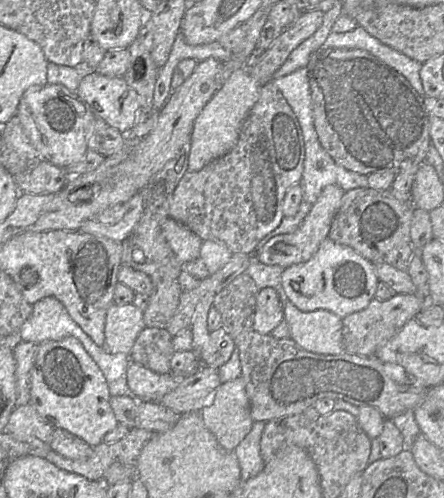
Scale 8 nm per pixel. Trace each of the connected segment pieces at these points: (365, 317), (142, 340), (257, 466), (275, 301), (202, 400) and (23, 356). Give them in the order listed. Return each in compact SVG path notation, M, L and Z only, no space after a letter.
M420 289L417 293L395 293L387 300L374 297L363 310L345 316L342 328L345 351L362 356L374 354L421 311L424 293L425 289Z
M145 327L129 354L131 361L159 374L170 373L170 360L174 352L172 339L166 329Z
M264 421L254 422L250 432L234 449L241 470L241 482L258 475L265 465L260 453L260 441L265 425Z
M271 287L259 290L253 319L253 330L270 334L284 319L284 311L278 291Z
M200 365L193 373L159 401L163 406L180 414L200 413L211 404L212 397L221 384L218 368Z
M20 341L13 349L16 362L16 406L24 405L30 400L30 372L34 365L37 344Z

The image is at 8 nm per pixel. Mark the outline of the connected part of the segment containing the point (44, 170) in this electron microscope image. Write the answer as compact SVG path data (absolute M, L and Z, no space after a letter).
M41 160L30 172L12 177L20 193L32 195L56 193L67 183L64 170L45 160Z

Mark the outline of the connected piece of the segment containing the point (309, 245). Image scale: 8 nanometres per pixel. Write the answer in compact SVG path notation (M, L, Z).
M337 185L326 186L295 232L273 237L261 250L256 249L253 256L262 264L278 265L283 268L307 262L316 253L320 244L328 238L332 220L341 206L344 194L345 192Z

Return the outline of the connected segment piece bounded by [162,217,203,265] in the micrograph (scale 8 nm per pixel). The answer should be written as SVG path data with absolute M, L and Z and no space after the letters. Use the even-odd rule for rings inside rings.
M169 217L163 223L162 231L182 265L200 259L200 248L203 241L185 225Z

